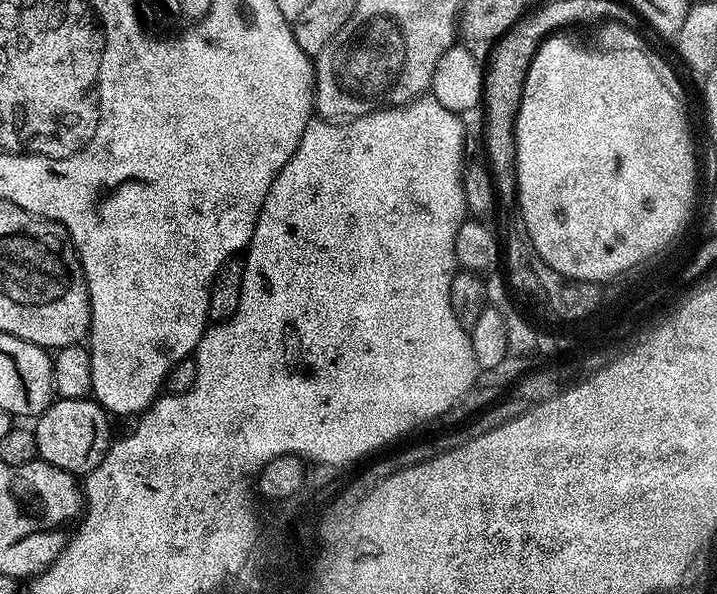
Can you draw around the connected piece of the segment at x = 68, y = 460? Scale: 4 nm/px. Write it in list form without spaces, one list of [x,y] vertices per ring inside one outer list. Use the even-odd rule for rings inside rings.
[[[53,399],[52,405],[34,420],[37,457],[50,466],[58,466],[73,474],[94,471],[107,454],[113,439],[112,432],[108,429],[108,420],[110,421],[109,413],[95,399]]]

